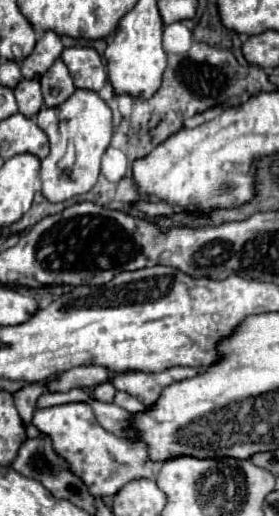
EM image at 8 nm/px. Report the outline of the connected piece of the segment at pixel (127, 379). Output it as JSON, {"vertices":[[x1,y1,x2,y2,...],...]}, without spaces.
{"vertices":[[171,367,159,373,143,373,143,371,129,371,119,373,113,377,113,385,117,391,125,391,137,397,143,405,153,407,161,397,161,391,171,383,195,377,203,371,203,367]]}

